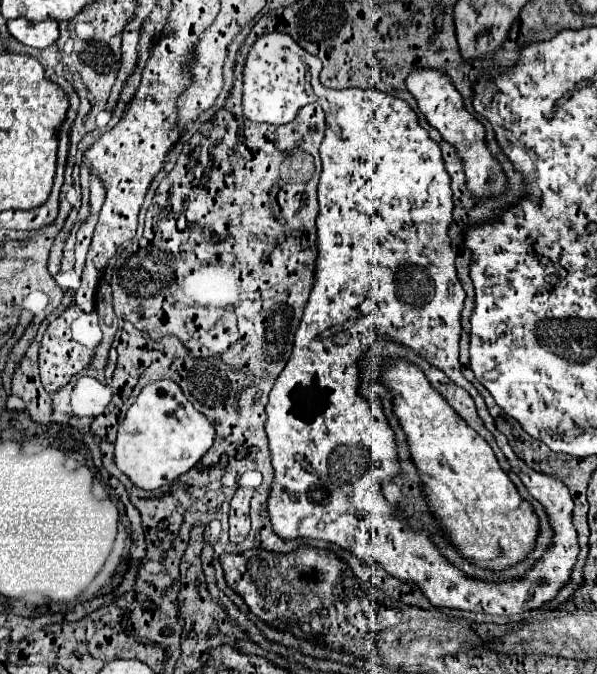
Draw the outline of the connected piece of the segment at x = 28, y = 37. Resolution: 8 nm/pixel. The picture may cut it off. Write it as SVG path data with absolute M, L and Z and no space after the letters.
M13 19L7 23L9 33L23 45L45 49L59 39L59 25L55 21L43 21L43 23L31 23L27 19Z

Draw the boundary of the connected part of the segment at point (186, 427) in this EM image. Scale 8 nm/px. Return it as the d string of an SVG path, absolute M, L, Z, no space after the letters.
M169 379L155 381L139 393L119 425L115 439L115 465L143 491L153 491L173 483L211 449L215 427L183 395L177 383Z

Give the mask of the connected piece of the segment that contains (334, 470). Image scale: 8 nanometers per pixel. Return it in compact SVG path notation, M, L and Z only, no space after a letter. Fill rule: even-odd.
M271 33L271 35L263 35L255 45L253 49L249 51L247 55L247 61L245 61L245 71L243 71L243 113L247 119L251 121L261 121L261 123L271 123L271 125L285 125L285 123L292 122L297 111L311 103L311 101L319 101L325 115L327 115L327 129L325 129L325 137L323 137L323 143L319 147L319 153L321 153L321 161L323 161L323 173L321 173L321 179L319 179L319 217L317 217L317 241L319 241L319 259L317 259L317 271L315 271L315 283L313 283L313 291L309 295L309 301L307 301L307 307L305 307L305 313L303 313L303 319L301 319L301 325L295 333L295 345L293 345L293 353L285 365L285 369L281 371L281 375L277 377L271 393L269 393L269 403L267 403L267 425L265 425L265 431L267 431L267 437L269 437L269 451L271 451L271 465L273 465L273 483L271 483L271 491L269 491L269 497L267 497L267 513L271 517L271 527L275 531L275 535L279 535L283 541L291 541L291 539L315 539L315 541L329 541L345 551L351 551L359 561L363 563L371 563L371 561L377 561L391 577L403 581L403 583L413 583L427 599L433 607L449 607L449 609L459 609L459 611L473 611L473 613L489 613L489 615L517 615L517 613L525 613L525 611L533 611L533 609L541 609L543 605L547 605L549 601L553 601L559 591L571 581L571 571L573 571L573 565L577 561L577 555L579 555L579 539L577 539L577 531L573 527L573 499L571 499L571 493L567 491L567 485L563 481L557 481L553 477L547 477L543 473L535 473L533 469L529 469L521 459L515 457L513 449L507 445L507 439L497 431L495 427L495 421L491 421L491 415L485 407L485 401L483 397L477 393L477 389L461 375L461 367L459 367L459 335L461 335L461 323L459 323L459 317L461 317L461 309L463 309L463 299L465 299L465 291L455 275L455 253L451 249L451 241L447 237L447 229L449 229L449 223L451 223L451 211L453 211L453 191L451 191L451 179L449 179L449 173L445 171L445 165L443 165L443 157L441 157L441 149L439 145L429 137L429 133L419 125L417 121L417 115L415 111L401 99L393 97L393 95L387 95L387 93L381 93L377 89L341 89L341 91L335 91L335 89L325 89L319 85L319 71L321 71L321 61L313 55L309 55L305 49L301 49L291 35L287 33ZM385 331L393 341L397 339L399 343L411 347L415 353L419 353L423 359L427 359L431 365L435 365L437 369L441 369L453 383L457 383L459 387L467 389L467 393L473 397L475 405L477 405L477 413L479 417L483 419L485 427L493 433L497 445L501 447L501 451L505 453L505 457L509 459L513 471L521 477L521 481L525 483L525 487L529 489L531 495L535 495L547 509L547 515L549 515L549 521L551 521L551 527L555 531L555 541L553 541L553 547L543 555L543 559L539 563L535 563L533 571L527 573L525 579L521 581L511 581L511 583L483 583L483 581L473 581L469 577L465 577L457 567L453 567L449 561L445 561L441 555L437 555L437 549L433 547L433 543L429 541L429 537L421 531L415 531L409 523L405 521L395 521L391 517L391 513L395 511L395 505L389 503L383 493L381 493L381 479L393 479L397 473L399 473L399 461L397 461L397 453L395 453L395 437L387 425L387 419L381 411L381 405L377 403L377 399L373 401L367 401L363 397L357 395L357 367L355 367L355 361L357 359L351 359L353 353L361 355L367 351L367 347L373 343L373 333L381 333Z

